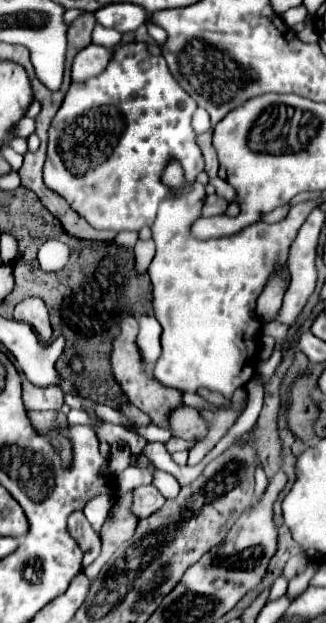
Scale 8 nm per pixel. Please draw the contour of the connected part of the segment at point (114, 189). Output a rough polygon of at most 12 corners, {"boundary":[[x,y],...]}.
{"boundary":[[145,43],[71,83],[45,185],[95,229],[153,225],[203,171],[197,103]]}

